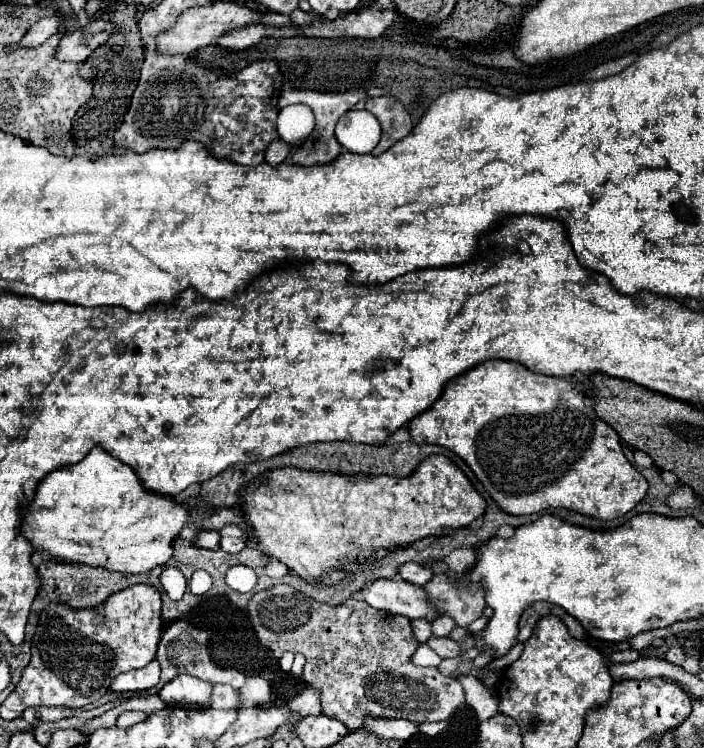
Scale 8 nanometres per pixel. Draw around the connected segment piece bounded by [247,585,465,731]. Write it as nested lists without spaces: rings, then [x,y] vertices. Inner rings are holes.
[[[275,585],[275,587],[267,589],[267,591],[255,593],[253,599],[249,601],[247,611],[249,611],[251,623],[253,623],[253,631],[255,631],[257,641],[259,641],[263,647],[271,649],[271,653],[273,653],[273,657],[275,657],[277,661],[281,659],[281,655],[283,655],[285,651],[303,653],[303,655],[305,655],[305,659],[307,659],[307,663],[305,663],[305,681],[307,681],[307,685],[309,685],[311,689],[315,689],[315,691],[321,695],[321,713],[327,715],[327,717],[333,717],[333,719],[341,721],[341,723],[347,727],[347,731],[357,731],[357,729],[361,729],[365,717],[383,717],[383,719],[401,719],[401,717],[403,717],[403,719],[409,719],[409,721],[415,721],[415,723],[445,721],[445,719],[451,717],[451,713],[453,713],[459,705],[465,703],[465,693],[463,693],[463,687],[461,687],[461,683],[457,681],[457,677],[445,677],[443,673],[439,673],[439,669],[433,669],[433,667],[417,667],[417,665],[413,665],[411,657],[413,657],[413,653],[417,651],[419,641],[417,641],[415,635],[413,635],[411,621],[409,621],[407,617],[403,617],[403,615],[393,615],[393,613],[385,613],[385,611],[373,609],[371,605],[367,605],[363,599],[357,599],[357,597],[345,601],[345,603],[339,605],[339,607],[331,607],[331,605],[313,601],[311,597],[299,593],[297,589],[293,589],[293,587],[289,587],[289,585]]]

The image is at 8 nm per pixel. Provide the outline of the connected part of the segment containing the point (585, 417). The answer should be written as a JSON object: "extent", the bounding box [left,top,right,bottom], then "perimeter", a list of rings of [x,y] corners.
{"extent":[409,359,647,521],"perimeter":[[[491,359],[455,377],[435,405],[411,419],[409,435],[417,443],[435,443],[459,455],[509,515],[531,515],[563,507],[609,521],[629,513],[647,493],[647,479],[627,461],[617,433],[597,417],[591,399],[587,399],[585,407],[585,395],[575,391],[569,381],[533,373],[511,361]]]}

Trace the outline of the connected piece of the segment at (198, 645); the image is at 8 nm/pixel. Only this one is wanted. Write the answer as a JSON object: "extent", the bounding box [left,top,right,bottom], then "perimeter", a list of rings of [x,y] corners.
{"extent":[157,621,245,689],"perimeter":[[[173,621],[161,635],[159,639],[159,651],[157,651],[157,661],[161,665],[161,683],[159,687],[167,685],[173,677],[187,673],[211,683],[229,683],[235,689],[241,689],[245,685],[245,675],[237,669],[223,669],[219,665],[215,665],[215,661],[211,659],[211,651],[209,651],[209,633],[203,629],[193,627],[187,621]]]}

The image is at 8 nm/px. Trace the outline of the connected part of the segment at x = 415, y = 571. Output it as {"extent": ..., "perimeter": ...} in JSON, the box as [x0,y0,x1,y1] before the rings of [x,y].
{"extent":[399,563,433,585],"perimeter":[[[405,563],[399,567],[399,577],[409,583],[415,583],[415,585],[425,585],[427,581],[431,581],[433,571],[419,563]]]}

